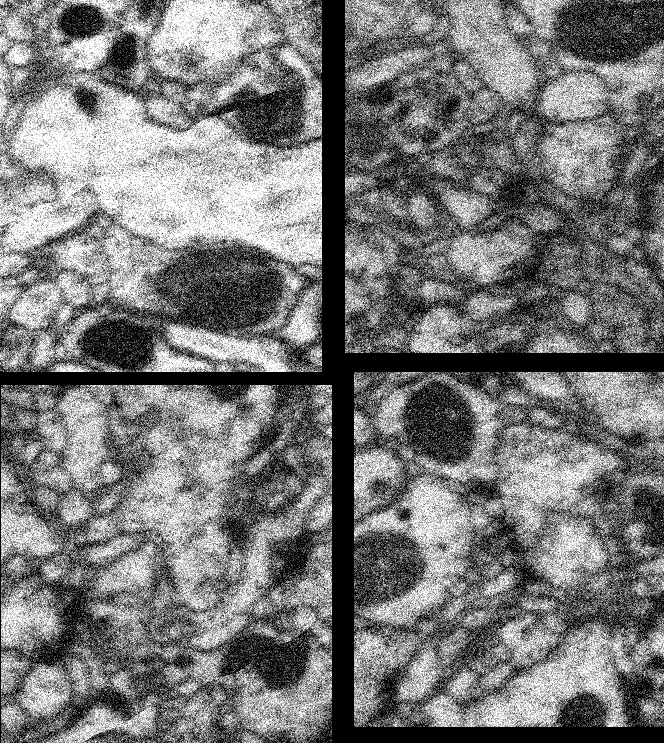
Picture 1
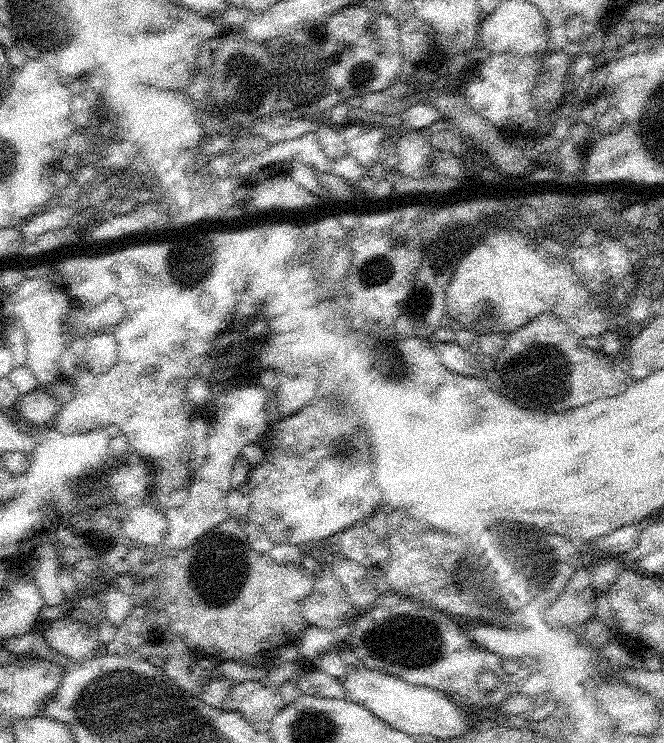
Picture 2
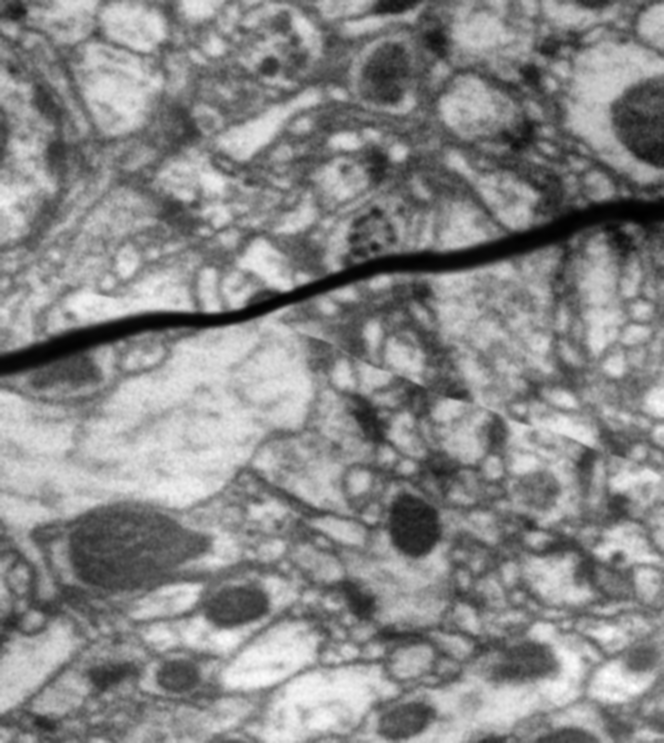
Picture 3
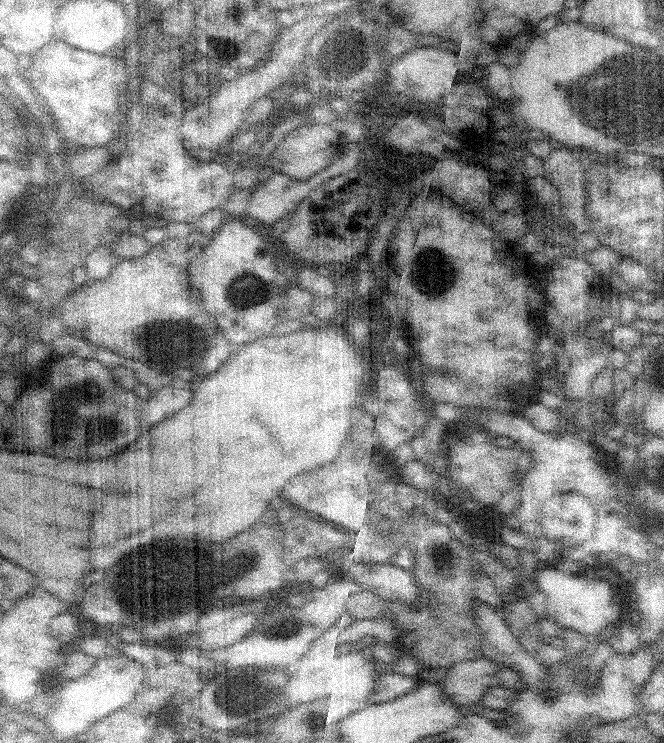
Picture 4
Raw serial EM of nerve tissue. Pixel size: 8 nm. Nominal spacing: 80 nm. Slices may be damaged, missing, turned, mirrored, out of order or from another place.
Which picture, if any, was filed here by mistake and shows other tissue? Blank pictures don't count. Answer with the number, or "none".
none

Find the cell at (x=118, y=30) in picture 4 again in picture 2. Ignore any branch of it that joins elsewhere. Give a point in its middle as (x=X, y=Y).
(x=518, y=28)

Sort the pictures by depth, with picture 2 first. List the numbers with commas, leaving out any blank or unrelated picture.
2, 1, 3, 4

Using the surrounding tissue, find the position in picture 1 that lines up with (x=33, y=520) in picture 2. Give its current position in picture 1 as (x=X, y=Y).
(x=63, y=619)

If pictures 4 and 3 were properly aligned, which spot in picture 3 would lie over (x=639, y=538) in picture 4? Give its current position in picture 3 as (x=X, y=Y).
(x=607, y=515)

